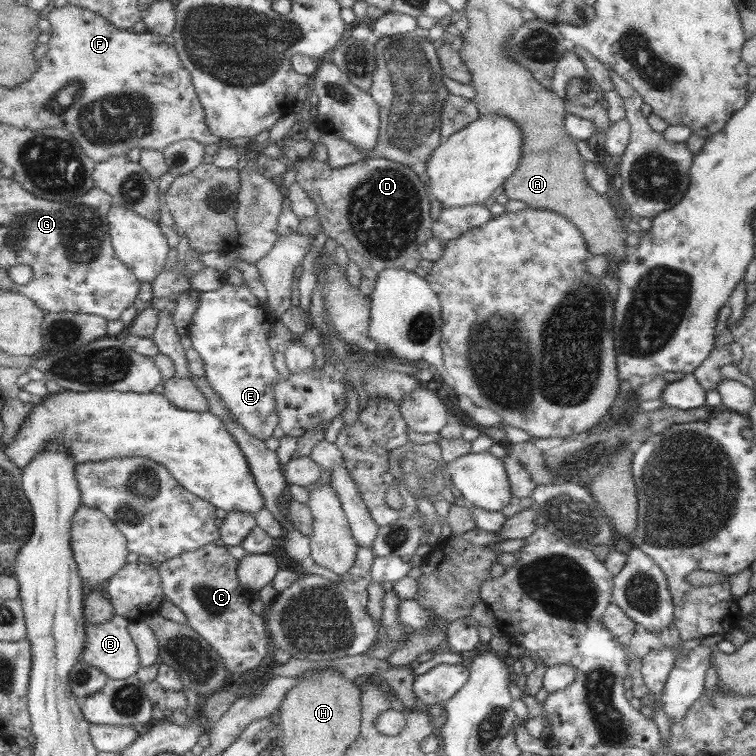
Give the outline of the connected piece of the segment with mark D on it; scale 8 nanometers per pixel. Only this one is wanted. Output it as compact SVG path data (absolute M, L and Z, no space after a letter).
M312 156L294 166L296 181L317 205L322 228L328 238L346 249L348 258L355 262L362 273L360 290L363 295L372 296L376 290L380 273L389 268L413 271L423 260L419 246L430 243L432 231L432 199L429 185L412 167L395 162L386 156L372 156L355 164L334 167L328 160L315 160Z

